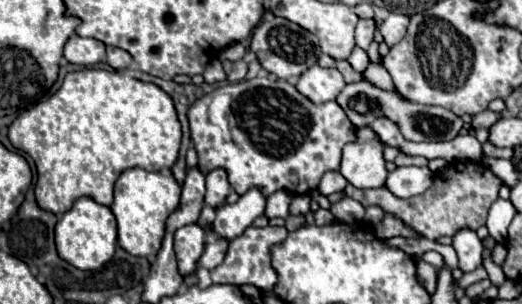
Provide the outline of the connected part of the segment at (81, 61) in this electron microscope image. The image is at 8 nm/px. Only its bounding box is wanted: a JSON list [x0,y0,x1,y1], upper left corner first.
[64,35,106,65]

